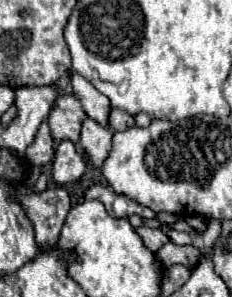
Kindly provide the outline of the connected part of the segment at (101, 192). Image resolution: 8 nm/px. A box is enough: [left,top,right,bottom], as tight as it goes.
[84,184,116,214]

